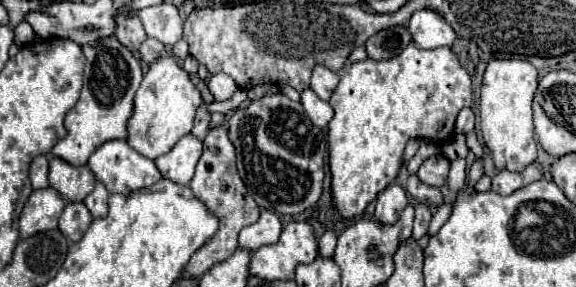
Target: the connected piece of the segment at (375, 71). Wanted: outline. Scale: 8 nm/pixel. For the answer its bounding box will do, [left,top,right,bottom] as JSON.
[328,44,472,220]

